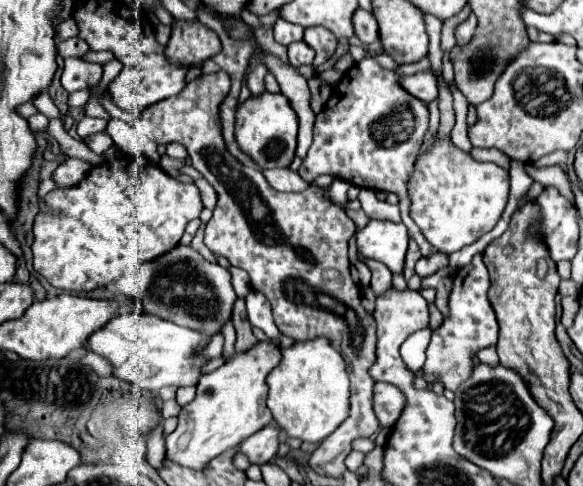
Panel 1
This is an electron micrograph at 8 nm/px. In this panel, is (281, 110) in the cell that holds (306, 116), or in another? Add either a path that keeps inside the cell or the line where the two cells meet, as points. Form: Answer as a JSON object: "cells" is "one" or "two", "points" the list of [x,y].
{"cells":"two","points":[[281,93],[284,94],[284,96],[288,97],[288,100],[291,102],[292,108],[294,108],[296,114],[298,115],[299,130],[295,155]]}

